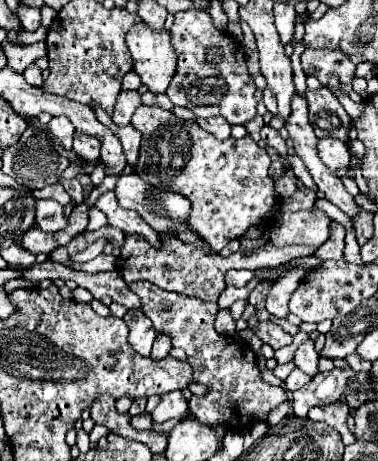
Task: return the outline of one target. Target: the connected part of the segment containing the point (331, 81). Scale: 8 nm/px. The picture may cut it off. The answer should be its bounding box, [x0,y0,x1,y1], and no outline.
[302,49,356,93]

